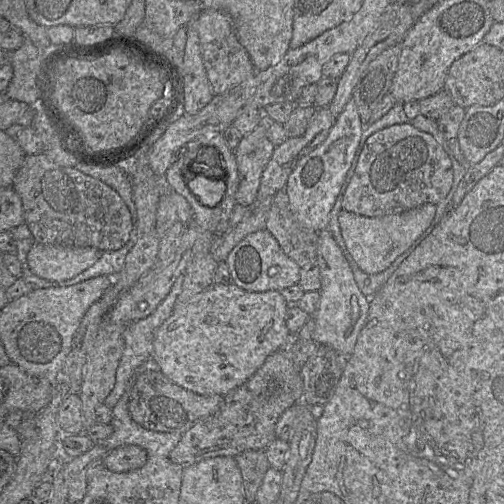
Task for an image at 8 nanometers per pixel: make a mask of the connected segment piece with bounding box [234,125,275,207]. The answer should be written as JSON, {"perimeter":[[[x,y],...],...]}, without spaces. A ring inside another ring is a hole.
{"perimeter":[[[260,125],[241,138],[234,150],[239,174],[236,203],[245,207],[254,205],[262,173],[274,149],[275,146],[267,138],[264,128]]]}

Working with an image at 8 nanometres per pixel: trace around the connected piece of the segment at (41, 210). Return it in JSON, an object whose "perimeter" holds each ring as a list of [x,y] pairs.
{"perimeter":[[[42,152],[27,155],[17,171],[13,188],[22,201],[24,223],[29,227],[35,242],[71,247],[92,247],[101,252],[118,250],[129,240],[133,228],[132,218],[121,196],[109,185],[82,173],[75,167],[59,166]]]}

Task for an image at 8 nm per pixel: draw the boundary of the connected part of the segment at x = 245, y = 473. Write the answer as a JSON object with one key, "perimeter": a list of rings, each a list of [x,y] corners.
{"perimeter":[[[248,450],[234,456],[243,479],[246,503],[256,503],[256,494],[270,464],[265,450]]]}

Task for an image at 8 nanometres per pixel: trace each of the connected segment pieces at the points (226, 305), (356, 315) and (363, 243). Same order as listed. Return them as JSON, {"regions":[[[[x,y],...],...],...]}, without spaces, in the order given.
{"regions":[[[[234,283],[215,284],[195,299],[173,310],[156,330],[152,342],[152,359],[168,379],[199,395],[225,396],[248,381],[266,358],[287,348],[292,336],[286,325],[287,302],[280,291],[246,291]]],[[[327,230],[318,232],[316,260],[320,269],[320,301],[313,315],[315,329],[312,339],[319,345],[326,345],[339,354],[351,356],[361,330],[364,328],[369,313],[369,298],[358,288],[351,267],[342,250]]],[[[423,204],[414,209],[380,217],[366,217],[341,210],[338,221],[345,246],[357,266],[367,274],[386,270],[415,241],[425,234],[431,225],[437,206]]]]}

